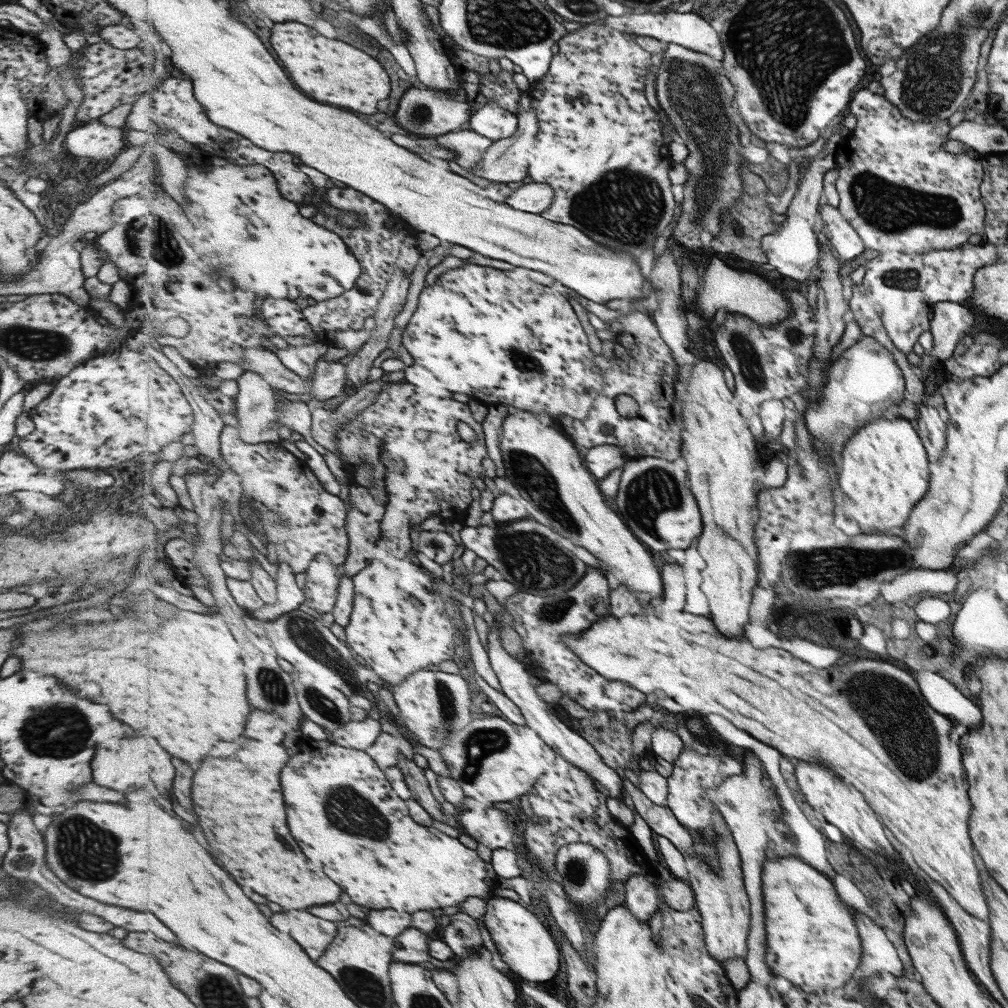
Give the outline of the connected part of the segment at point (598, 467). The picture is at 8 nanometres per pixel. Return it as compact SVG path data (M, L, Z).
M617 445L594 446L585 450L586 465L594 476L600 480L607 478L616 468L625 468L631 461L626 450Z

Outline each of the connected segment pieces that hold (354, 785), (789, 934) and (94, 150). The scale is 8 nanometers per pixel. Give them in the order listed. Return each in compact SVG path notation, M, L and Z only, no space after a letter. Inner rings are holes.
M328 739L322 741L325 746L321 748L313 748L311 752L303 752L291 758L291 764L285 764L285 768L281 770L281 788L283 788L283 796L285 796L285 808L287 808L287 826L295 838L295 842L299 844L301 852L311 860L311 866L315 872L327 874L335 884L339 884L344 893L348 894L351 901L358 906L367 907L373 910L381 908L395 908L399 912L409 912L415 914L421 910L432 911L447 907L456 907L457 904L462 905L469 896L477 896L485 901L493 897L493 886L498 885L500 880L494 875L491 862L483 861L483 858L477 854L477 850L467 848L465 844L461 844L457 837L449 836L442 830L437 830L435 826L423 826L419 824L412 815L407 801L399 796L394 789L391 781L387 778L386 772L377 764L375 760L369 756L367 751L357 750L355 748L347 748L340 744L335 744Z
M797 855L768 860L762 877L767 884L767 930L771 936L767 960L771 960L773 972L812 993L841 988L851 980L861 956L862 942L851 910L835 896L831 882Z
M98 119L78 123L65 135L62 146L67 149L69 157L89 158L93 163L115 158L128 148L123 141L124 130L124 125L107 127Z

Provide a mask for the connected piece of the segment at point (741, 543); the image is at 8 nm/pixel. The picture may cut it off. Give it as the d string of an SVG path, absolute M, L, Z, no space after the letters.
M701 356L701 359L698 360L698 363L695 365L695 368L692 372L692 379L685 380L685 384L680 385L679 394L676 401L682 402L683 414L681 416L682 423L684 424L684 433L683 433L683 446L682 453L684 459L688 462L688 478L689 485L692 490L692 493L696 496L698 500L698 504L700 505L700 511L702 512L702 520L704 521L704 532L702 536L698 538L698 547L697 550L700 556L705 560L706 567L702 570L703 584L702 589L703 592L707 595L707 598L710 602L711 609L711 620L715 620L715 626L725 634L725 636L729 636L729 638L741 638L743 634L745 634L745 626L749 625L749 620L752 618L752 604L754 604L754 595L755 588L757 586L757 580L759 580L759 550L757 550L757 540L755 540L755 530L757 530L758 523L762 518L762 514L760 512L759 492L756 493L753 490L753 474L755 474L755 470L757 470L757 458L760 458L759 448L760 445L757 443L757 437L753 435L749 426L747 425L748 420L743 418L741 415L741 408L735 404L735 393L733 390L729 390L729 386L727 386L727 380L725 380L725 374L723 374L723 370L717 366L717 364L713 364L706 359L706 356Z

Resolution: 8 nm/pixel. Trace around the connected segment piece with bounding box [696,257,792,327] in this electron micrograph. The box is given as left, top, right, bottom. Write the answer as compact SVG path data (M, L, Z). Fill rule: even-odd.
M713 258L707 272L702 289L696 291L696 298L699 298L699 308L702 318L713 318L715 312L725 308L726 312L741 313L750 316L753 320L759 320L759 324L776 325L782 320L787 320L792 315L791 303L783 296L783 290L771 286L765 278L751 274L751 272L739 272L739 270L725 264L719 258Z

